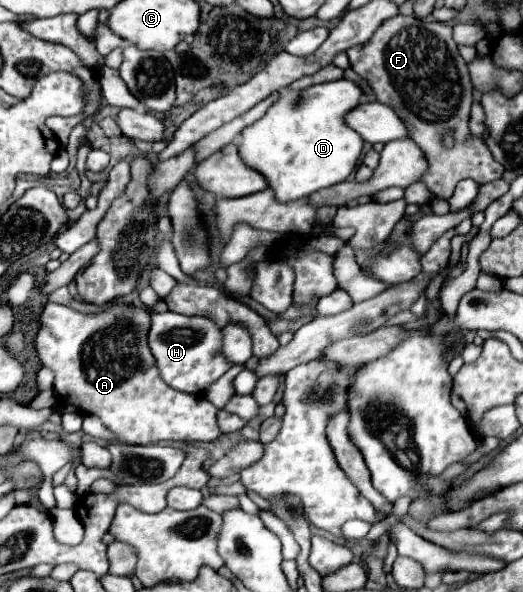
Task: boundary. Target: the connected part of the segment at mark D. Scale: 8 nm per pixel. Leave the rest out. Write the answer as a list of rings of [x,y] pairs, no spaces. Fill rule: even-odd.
[[[348,79],[312,85],[302,91],[294,91],[294,89],[286,91],[280,97],[280,101],[276,101],[266,111],[266,115],[262,119],[258,119],[254,125],[250,125],[242,131],[240,141],[238,141],[242,159],[250,167],[258,169],[260,173],[264,173],[268,177],[270,187],[276,193],[276,199],[284,201],[284,203],[308,197],[310,193],[314,193],[318,189],[332,187],[340,181],[346,181],[358,163],[358,157],[364,147],[364,139],[346,125],[344,115],[360,103],[362,95],[364,95],[364,91],[354,81],[348,81]]]

